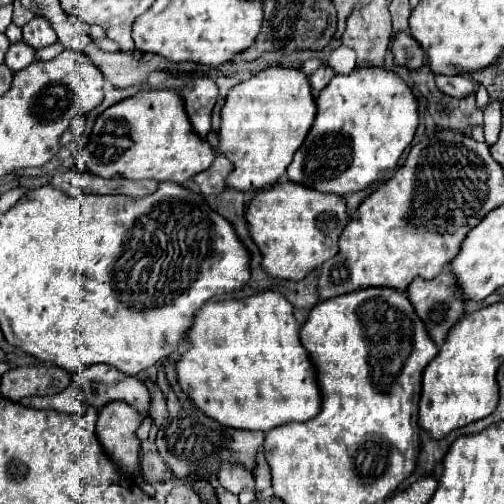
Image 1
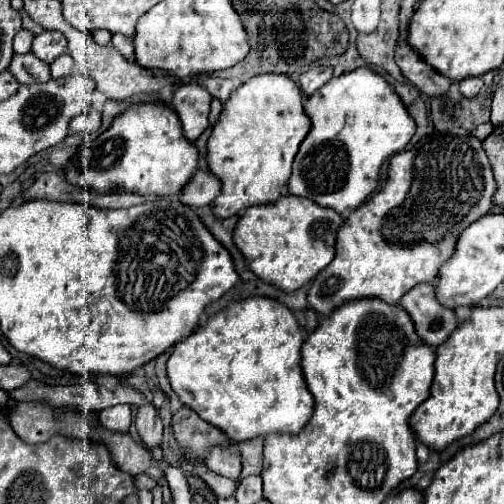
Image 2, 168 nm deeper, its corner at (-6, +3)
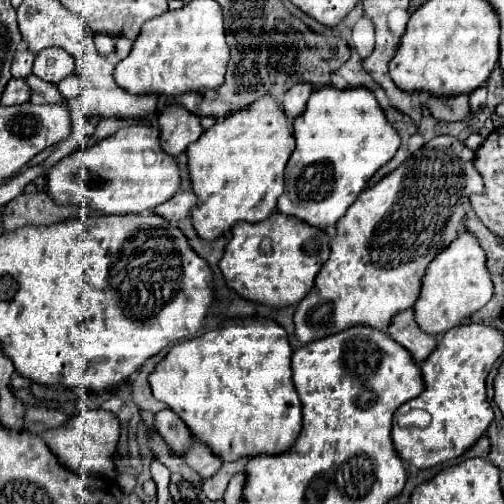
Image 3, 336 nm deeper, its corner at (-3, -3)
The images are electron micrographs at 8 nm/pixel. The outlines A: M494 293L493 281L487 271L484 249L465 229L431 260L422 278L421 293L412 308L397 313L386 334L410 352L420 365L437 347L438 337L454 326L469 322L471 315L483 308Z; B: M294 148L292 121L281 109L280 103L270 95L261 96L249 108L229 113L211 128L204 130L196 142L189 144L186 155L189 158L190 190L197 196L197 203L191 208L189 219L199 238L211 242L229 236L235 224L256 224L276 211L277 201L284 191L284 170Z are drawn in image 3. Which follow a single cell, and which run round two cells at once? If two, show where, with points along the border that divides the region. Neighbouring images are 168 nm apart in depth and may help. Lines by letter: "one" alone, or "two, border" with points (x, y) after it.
A: two, border (413, 308), (414, 321), (424, 331), (436, 338)
B: one

